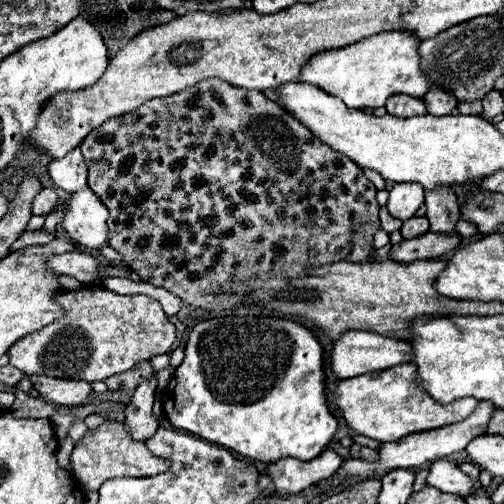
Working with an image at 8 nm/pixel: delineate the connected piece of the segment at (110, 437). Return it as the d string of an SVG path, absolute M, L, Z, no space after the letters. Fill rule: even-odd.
M105 422L103 426L89 430L73 448L71 466L75 480L87 490L99 490L105 480L119 476L153 476L165 472L171 464L165 458L153 456L143 442L133 442L121 422Z

